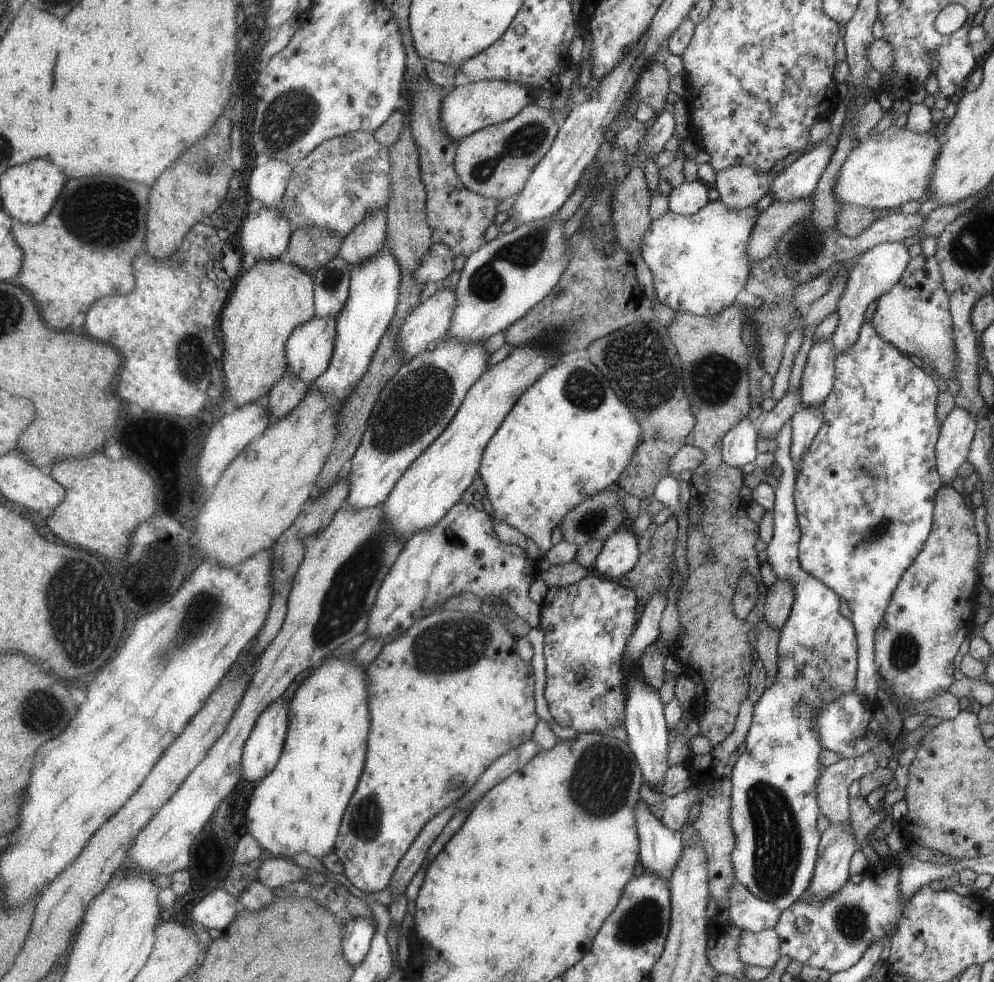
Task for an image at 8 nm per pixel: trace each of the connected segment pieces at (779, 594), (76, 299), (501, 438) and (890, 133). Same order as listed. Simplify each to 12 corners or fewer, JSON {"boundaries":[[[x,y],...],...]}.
{"boundaries":[[[776,578],[766,592],[764,622],[780,630],[793,600],[791,583]],[[69,179],[16,221],[18,280],[53,328],[136,289],[151,188]],[[589,360],[528,388],[480,476],[539,546],[644,428]],[[890,125],[851,149],[832,190],[878,213],[921,203],[939,139]]]}

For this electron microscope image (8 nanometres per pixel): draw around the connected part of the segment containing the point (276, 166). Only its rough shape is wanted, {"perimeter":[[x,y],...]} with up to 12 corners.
{"perimeter":[[269,159],[250,173],[249,197],[278,208],[295,167]]}

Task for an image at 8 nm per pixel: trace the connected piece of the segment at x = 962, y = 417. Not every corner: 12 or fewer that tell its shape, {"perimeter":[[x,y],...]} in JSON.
{"perimeter":[[954,407],[935,445],[936,471],[957,485],[976,434],[976,416]]}

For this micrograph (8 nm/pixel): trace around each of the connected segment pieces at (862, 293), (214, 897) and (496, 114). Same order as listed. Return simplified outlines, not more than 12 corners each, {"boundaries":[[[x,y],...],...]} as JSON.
{"boundaries":[[[901,241],[868,248],[850,268],[835,354],[857,340],[866,306],[885,294],[909,262]],[[225,888],[193,908],[209,930],[227,930],[241,906]],[[471,81],[442,102],[446,131],[459,142],[535,103],[530,88]]]}

